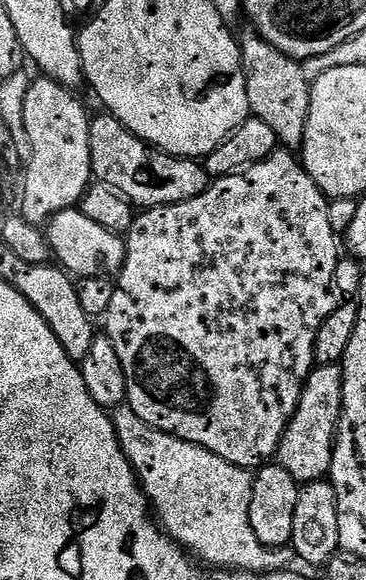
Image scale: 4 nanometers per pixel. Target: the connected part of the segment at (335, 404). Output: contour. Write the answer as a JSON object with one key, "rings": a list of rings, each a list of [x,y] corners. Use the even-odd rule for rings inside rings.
{"rings":[[[316,365],[307,377],[303,395],[291,423],[279,442],[277,464],[293,476],[300,484],[321,481],[331,473],[335,433],[339,430],[339,417],[343,411],[343,368],[338,366]]]}

